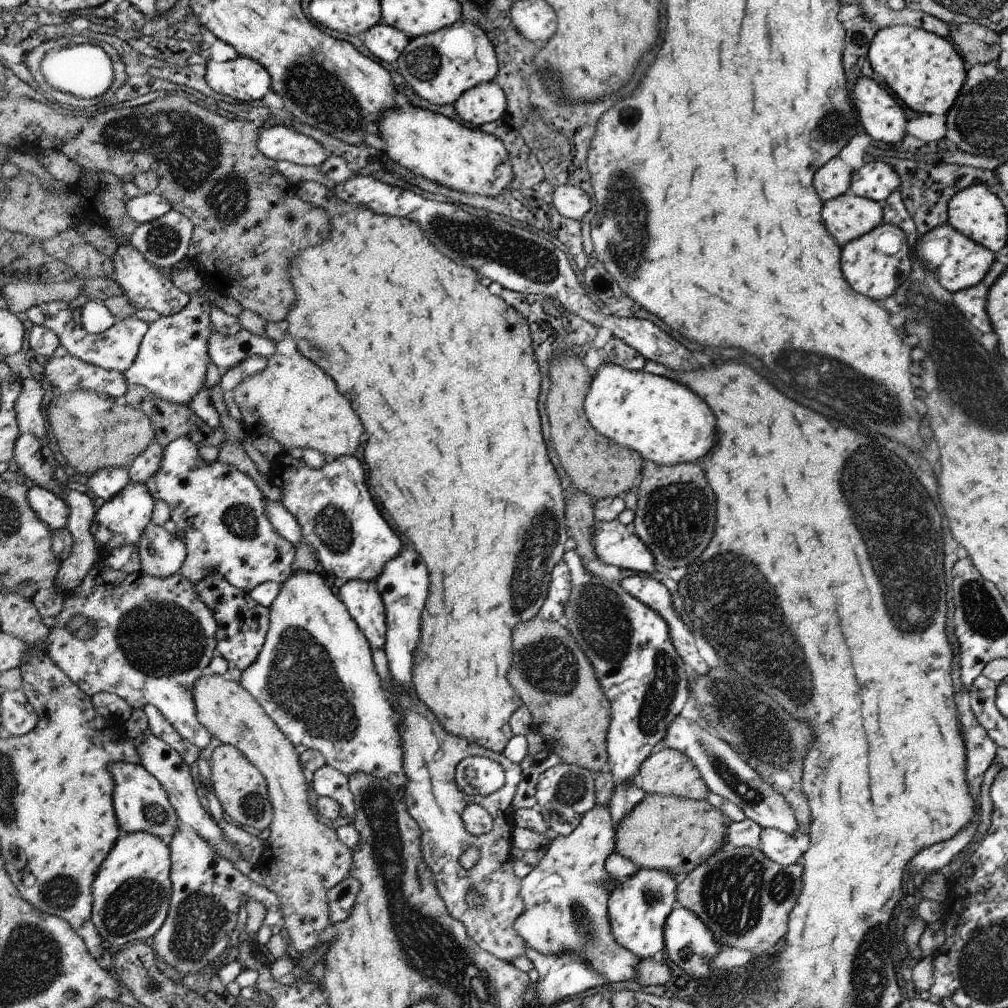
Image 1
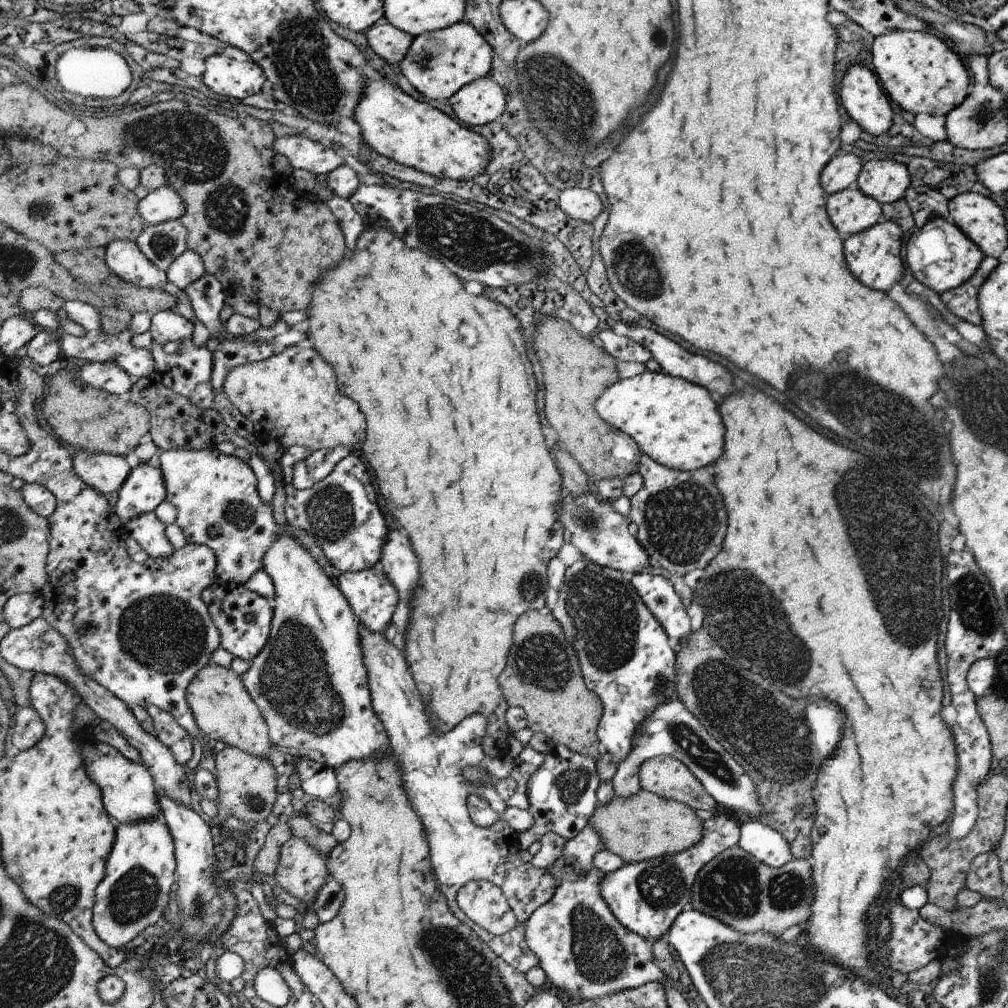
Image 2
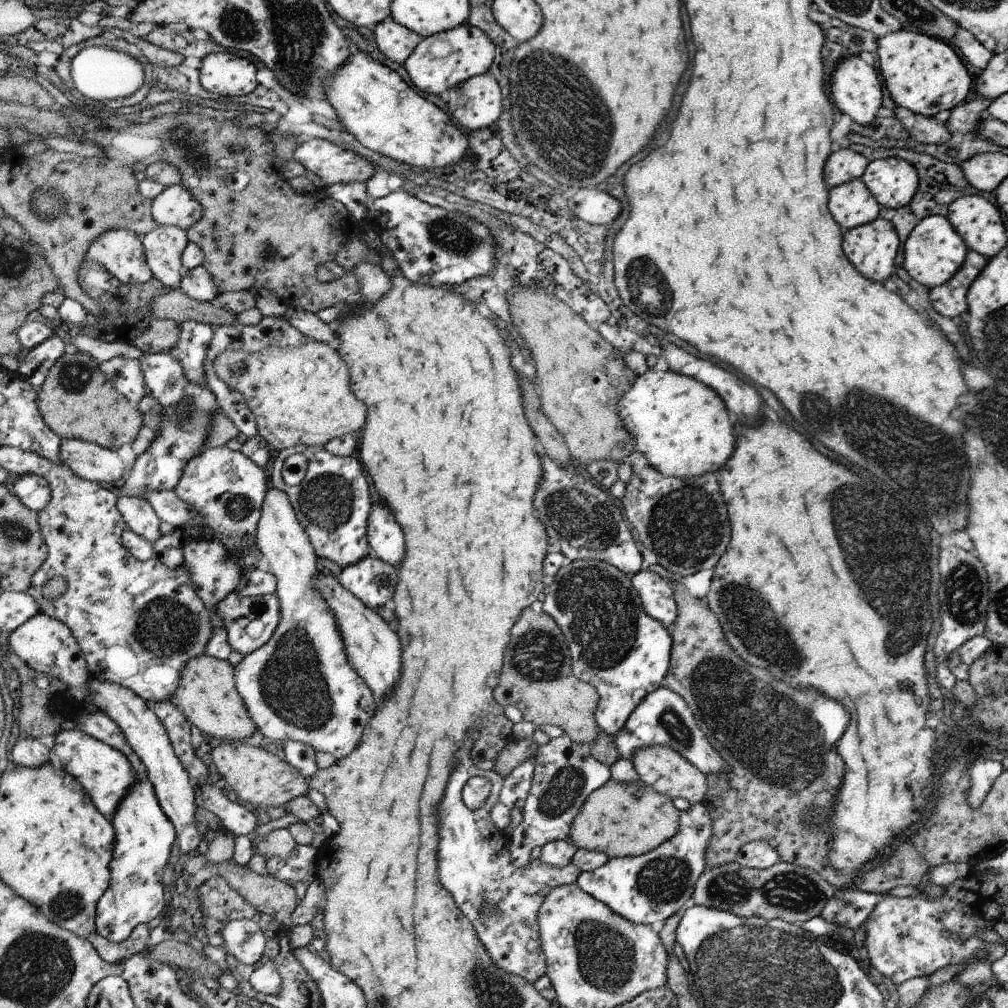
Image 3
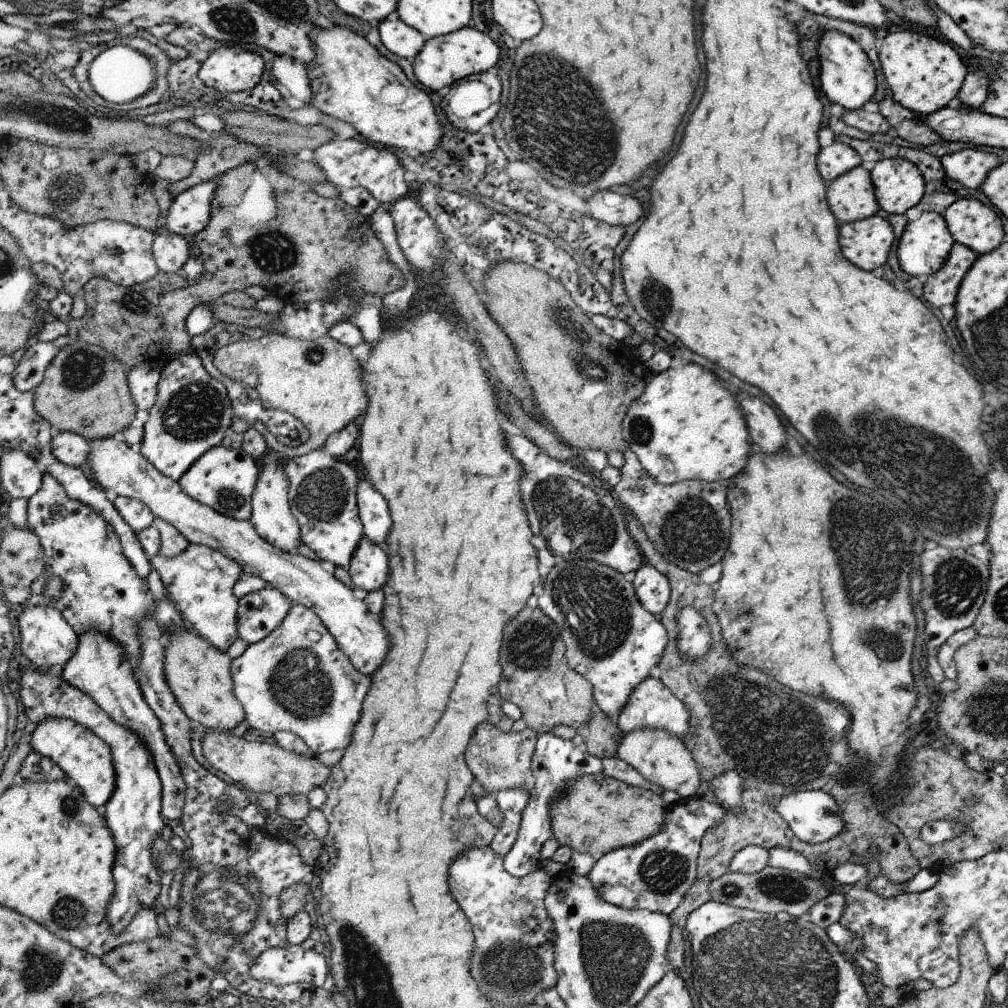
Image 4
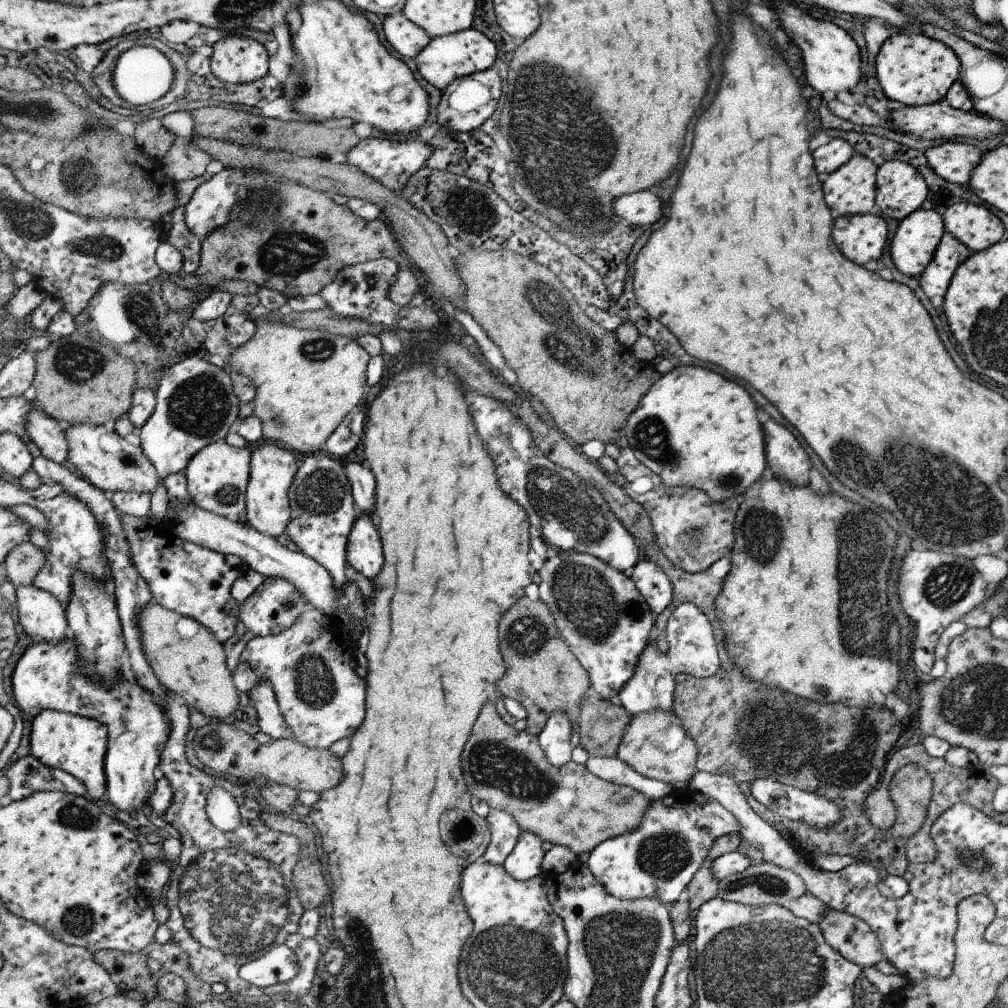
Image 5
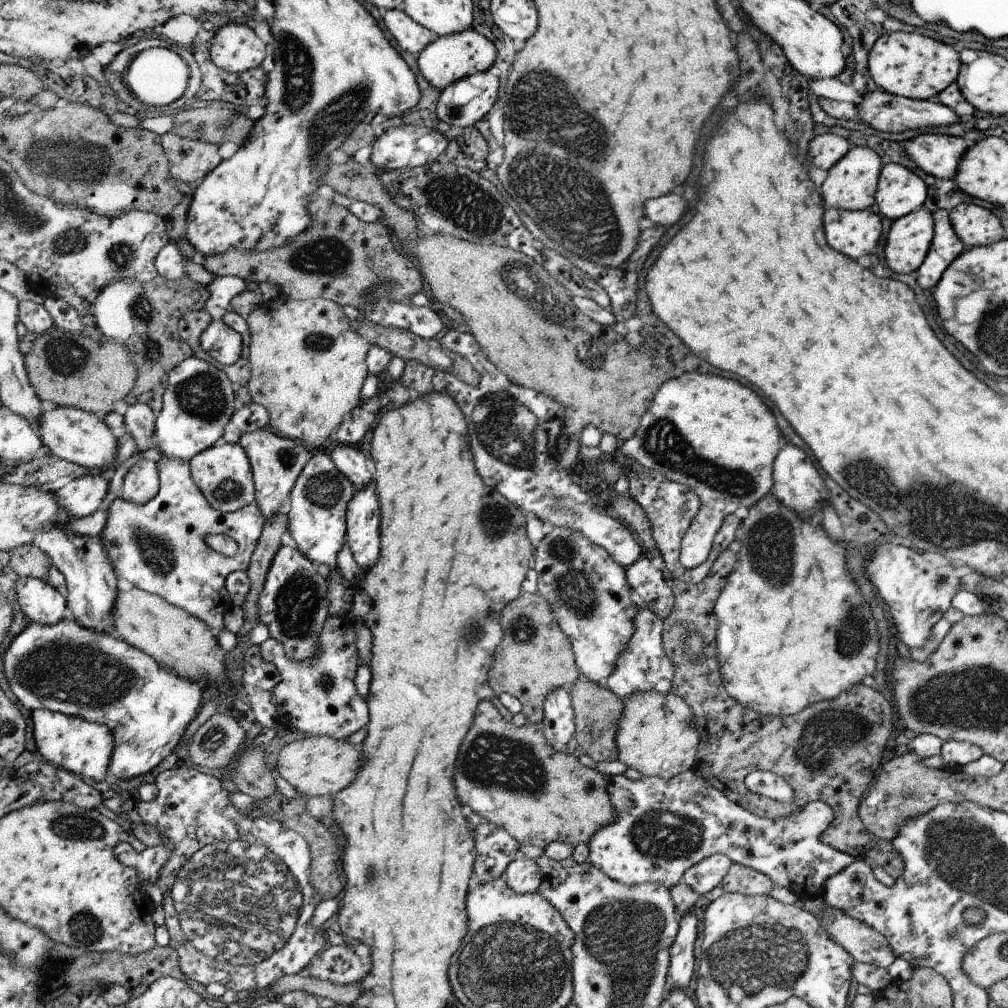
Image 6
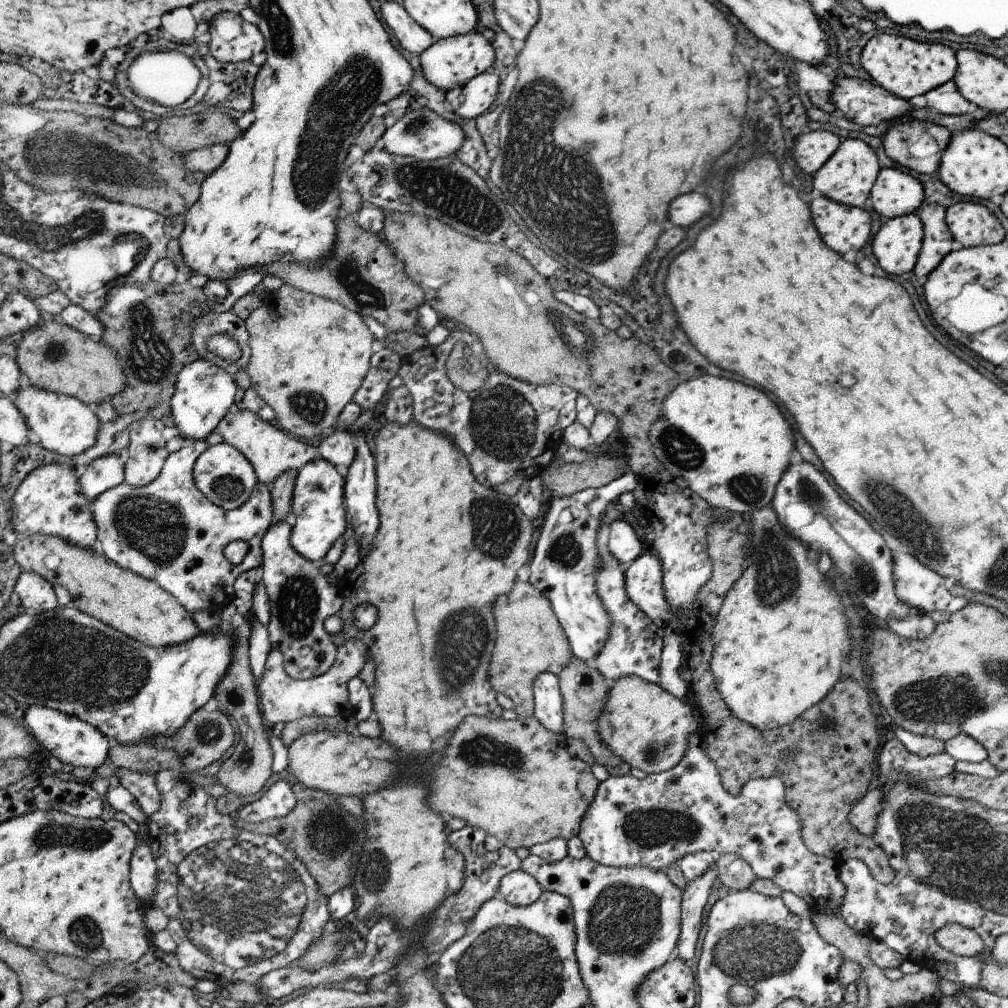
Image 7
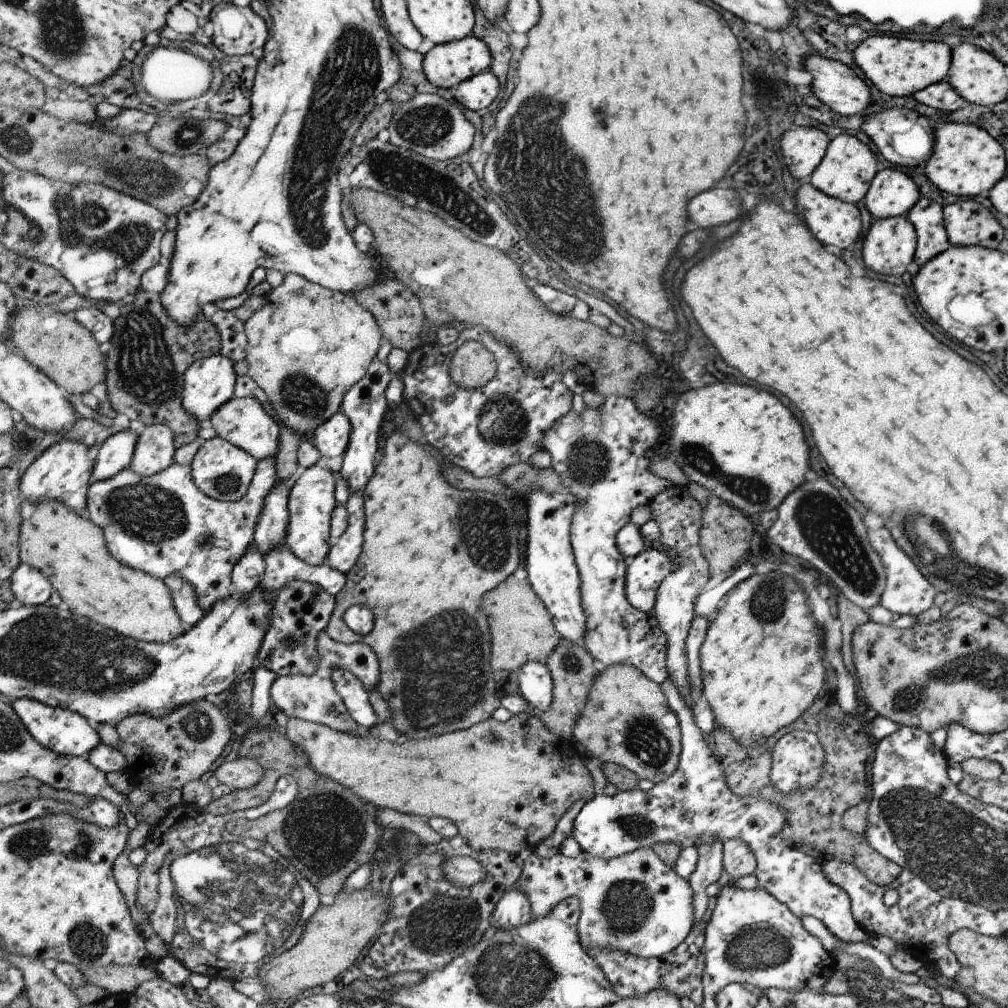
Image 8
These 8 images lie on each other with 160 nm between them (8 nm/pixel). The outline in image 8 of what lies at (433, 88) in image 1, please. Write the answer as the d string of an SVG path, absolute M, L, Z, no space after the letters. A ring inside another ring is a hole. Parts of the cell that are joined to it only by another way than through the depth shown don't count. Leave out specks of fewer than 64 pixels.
M472 34L459 41L435 45L423 57L423 69L434 86L448 89L490 70L492 59L487 43Z

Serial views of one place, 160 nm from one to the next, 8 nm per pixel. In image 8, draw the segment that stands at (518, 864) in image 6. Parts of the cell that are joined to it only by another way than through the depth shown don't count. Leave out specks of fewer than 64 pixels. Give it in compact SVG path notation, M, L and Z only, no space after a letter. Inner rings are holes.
M516 887L504 893L493 914L495 924L502 929L528 925L532 918L534 915L531 913L531 903Z

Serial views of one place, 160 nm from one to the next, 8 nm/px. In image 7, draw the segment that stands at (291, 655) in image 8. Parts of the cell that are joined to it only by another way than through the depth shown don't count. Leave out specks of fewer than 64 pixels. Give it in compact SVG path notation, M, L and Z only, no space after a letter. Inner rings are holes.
M291 520L271 525L264 537L262 584L270 602L269 640L274 650L283 655L283 668L294 679L314 679L327 673L338 657L331 642L326 621L343 608L342 595L320 572L320 564L307 560L292 547Z

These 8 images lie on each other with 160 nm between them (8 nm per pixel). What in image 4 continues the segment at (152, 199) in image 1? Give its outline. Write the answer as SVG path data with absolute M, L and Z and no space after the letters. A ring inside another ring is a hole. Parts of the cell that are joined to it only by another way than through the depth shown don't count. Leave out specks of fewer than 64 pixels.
M206 181L181 192L172 199L166 228L180 236L198 234L211 221L212 202L216 198L217 182Z

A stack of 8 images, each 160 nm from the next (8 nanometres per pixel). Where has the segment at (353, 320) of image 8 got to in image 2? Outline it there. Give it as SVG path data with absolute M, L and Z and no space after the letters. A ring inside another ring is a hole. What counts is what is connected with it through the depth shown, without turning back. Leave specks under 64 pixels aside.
M289 346L282 352L260 361L234 367L226 375L223 392L230 402L254 424L255 441L277 440L285 449L300 445L312 451L335 446L352 447L358 440L364 440L366 418L358 410L358 404L338 392L334 367L314 348Z

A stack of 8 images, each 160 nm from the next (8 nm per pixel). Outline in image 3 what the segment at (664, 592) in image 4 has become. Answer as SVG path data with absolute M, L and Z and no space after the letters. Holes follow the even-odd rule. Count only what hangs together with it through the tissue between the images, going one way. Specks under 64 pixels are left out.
M650 569L638 571L631 581L635 589L639 591L646 613L671 628L677 615L673 583L665 582Z

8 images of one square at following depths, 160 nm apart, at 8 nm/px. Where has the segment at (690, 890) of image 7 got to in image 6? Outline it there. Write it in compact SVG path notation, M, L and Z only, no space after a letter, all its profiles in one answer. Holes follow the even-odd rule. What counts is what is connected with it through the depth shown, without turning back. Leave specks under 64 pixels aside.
M690 910L680 922L679 934L670 949L671 965L667 973L668 987L685 990L694 974L694 946L698 940L698 918Z

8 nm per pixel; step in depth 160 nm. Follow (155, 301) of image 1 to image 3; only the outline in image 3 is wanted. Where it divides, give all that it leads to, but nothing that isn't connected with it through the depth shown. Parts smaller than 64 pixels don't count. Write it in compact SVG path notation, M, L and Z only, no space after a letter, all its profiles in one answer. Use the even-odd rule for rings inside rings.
M110 229L100 235L92 243L87 260L104 265L125 287L151 283L154 277L142 238L133 229Z

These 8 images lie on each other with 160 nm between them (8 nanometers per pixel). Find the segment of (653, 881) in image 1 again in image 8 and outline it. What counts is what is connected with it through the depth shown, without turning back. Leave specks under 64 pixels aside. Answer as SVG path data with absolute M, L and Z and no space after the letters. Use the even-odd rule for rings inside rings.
M668 678L660 686L663 687L670 702L671 709L679 717L682 727L682 757L679 766L666 781L656 783L648 792L636 788L631 791L618 791L616 795L596 795L580 809L573 820L571 836L580 844L583 851L600 858L614 858L631 853L642 847L653 847L661 842L675 842L680 846L684 840L691 840L693 846L720 839L726 842L728 839L742 839L747 842L755 852L758 868L754 874L759 882L759 887L775 896L780 902L791 907L792 914L798 918L802 916L814 916L823 922L828 930L844 942L868 943L870 935L855 921L851 911L851 897L843 888L840 888L827 879L823 873L822 864L802 853L799 849L786 847L781 842L780 831L786 822L785 812L782 808L766 800L758 800L757 797L739 797L728 787L724 776L723 767L718 758L714 757L712 750L702 738L699 725L695 722L691 708L680 696L676 685Z

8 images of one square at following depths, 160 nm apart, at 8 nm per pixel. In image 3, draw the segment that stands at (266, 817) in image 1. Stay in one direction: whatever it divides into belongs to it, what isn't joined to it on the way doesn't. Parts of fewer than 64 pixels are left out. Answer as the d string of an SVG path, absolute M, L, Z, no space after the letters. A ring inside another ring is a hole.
M228 741L215 746L210 755L210 760L213 762L217 772L226 780L229 790L234 790L239 800L249 802L254 806L266 809L268 806L282 806L294 800L300 795L306 795L310 788L309 781L301 774L296 767L293 767L288 761L281 760L276 754L268 752L263 747L254 747L244 743L244 741Z

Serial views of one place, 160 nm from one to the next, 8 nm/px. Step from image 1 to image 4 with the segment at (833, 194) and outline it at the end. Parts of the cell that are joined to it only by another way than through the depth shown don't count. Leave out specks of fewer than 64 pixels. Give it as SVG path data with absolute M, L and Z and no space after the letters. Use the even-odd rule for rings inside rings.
M836 142L824 150L820 150L820 174L824 174L826 182L832 182L834 178L843 176L848 170L852 170L855 166L861 164L861 158L848 144Z

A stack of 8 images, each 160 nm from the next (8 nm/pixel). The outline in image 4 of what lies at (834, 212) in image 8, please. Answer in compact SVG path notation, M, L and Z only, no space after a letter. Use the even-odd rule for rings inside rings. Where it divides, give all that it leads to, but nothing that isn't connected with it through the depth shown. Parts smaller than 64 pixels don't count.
M882 215L840 226L840 246L844 246L844 254L864 270L884 266L894 239L894 227Z

